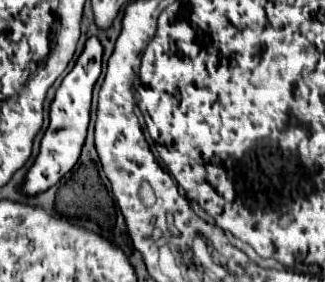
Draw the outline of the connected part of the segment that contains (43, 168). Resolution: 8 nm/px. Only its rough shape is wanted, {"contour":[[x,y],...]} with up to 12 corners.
{"contour":[[89,37],[55,93],[41,151],[21,195],[47,191],[75,167],[101,73]]}

